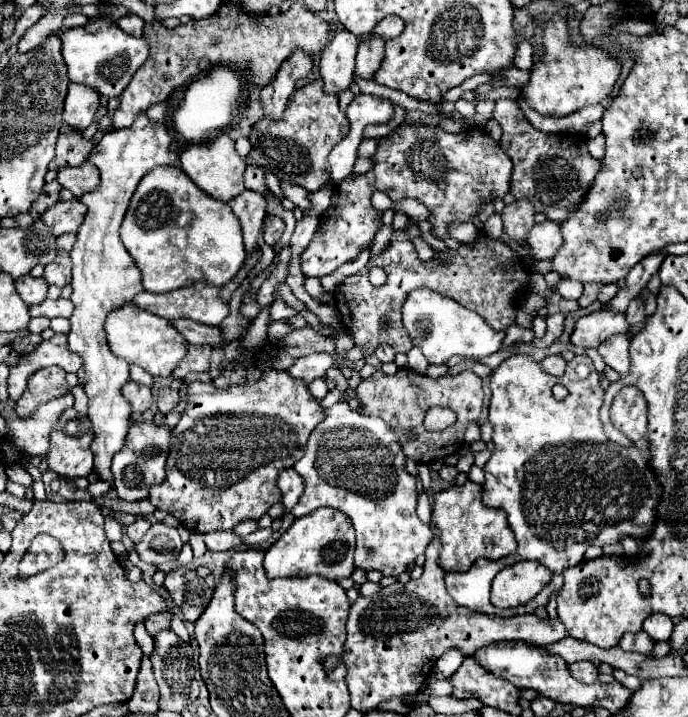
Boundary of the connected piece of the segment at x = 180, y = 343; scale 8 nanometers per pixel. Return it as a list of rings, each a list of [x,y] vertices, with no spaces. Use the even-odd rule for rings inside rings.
[[[131,302],[107,316],[105,332],[109,346],[111,350],[115,350],[117,356],[141,366],[151,376],[169,376],[183,360],[189,346],[189,342],[169,324],[169,320],[155,314],[147,314],[145,310],[135,308]]]

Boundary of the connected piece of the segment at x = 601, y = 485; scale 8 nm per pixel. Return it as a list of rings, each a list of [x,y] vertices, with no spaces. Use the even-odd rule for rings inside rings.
[[[515,354],[501,362],[491,372],[491,406],[489,406],[489,422],[493,426],[493,444],[495,450],[485,464],[485,484],[483,484],[483,502],[487,506],[499,506],[507,512],[507,524],[515,534],[515,540],[519,544],[517,552],[511,556],[513,562],[521,560],[535,560],[547,566],[553,574],[551,582],[533,598],[527,602],[527,606],[497,610],[489,602],[491,582],[493,578],[507,565],[502,560],[491,561],[484,558],[477,559],[467,572],[463,574],[445,574],[445,586],[451,598],[469,610],[483,610],[487,614],[495,616],[515,616],[515,614],[527,614],[533,612],[537,606],[545,606],[549,600],[549,594],[557,592],[563,584],[563,570],[577,566],[587,546],[615,546],[625,536],[647,542],[653,534],[653,526],[657,520],[657,506],[661,502],[661,486],[657,480],[657,474],[653,472],[649,458],[649,442],[645,438],[643,430],[643,448],[621,448],[613,442],[609,442],[603,434],[603,426],[599,420],[599,410],[603,406],[603,394],[601,380],[597,370],[593,368],[593,362],[587,355],[576,355],[567,363],[565,374],[560,378],[545,374],[541,364],[529,356],[529,354]],[[555,384],[562,384],[569,392],[569,400],[555,400],[551,388]]]

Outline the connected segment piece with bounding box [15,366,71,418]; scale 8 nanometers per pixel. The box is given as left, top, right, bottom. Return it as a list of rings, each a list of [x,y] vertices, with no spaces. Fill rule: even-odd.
[[[59,366],[41,368],[29,376],[27,390],[15,402],[15,414],[19,418],[29,418],[41,404],[51,402],[55,398],[61,398],[69,392],[71,392],[71,388],[65,382],[65,370],[63,368],[59,368]]]

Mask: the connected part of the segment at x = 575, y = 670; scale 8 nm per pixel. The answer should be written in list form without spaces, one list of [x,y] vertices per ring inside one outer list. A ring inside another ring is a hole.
[[[575,662],[571,664],[571,674],[585,684],[591,684],[597,680],[597,666],[589,664],[589,662]]]

